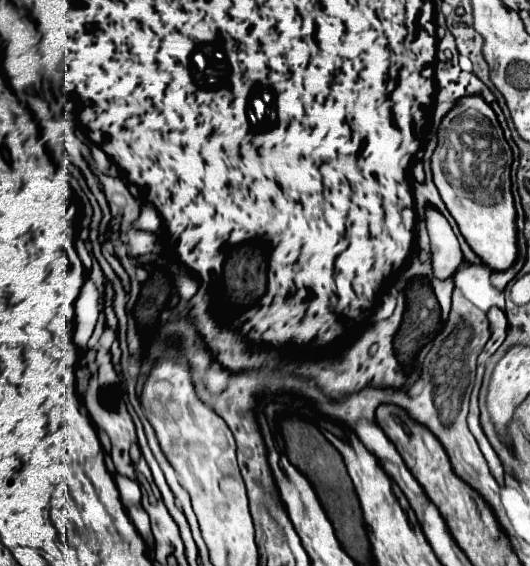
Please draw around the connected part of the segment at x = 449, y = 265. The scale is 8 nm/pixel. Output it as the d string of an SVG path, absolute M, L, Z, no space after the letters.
M426 209L426 227L432 241L432 267L436 279L450 279L458 271L458 267L464 263L458 239L448 225L446 217L434 209Z

